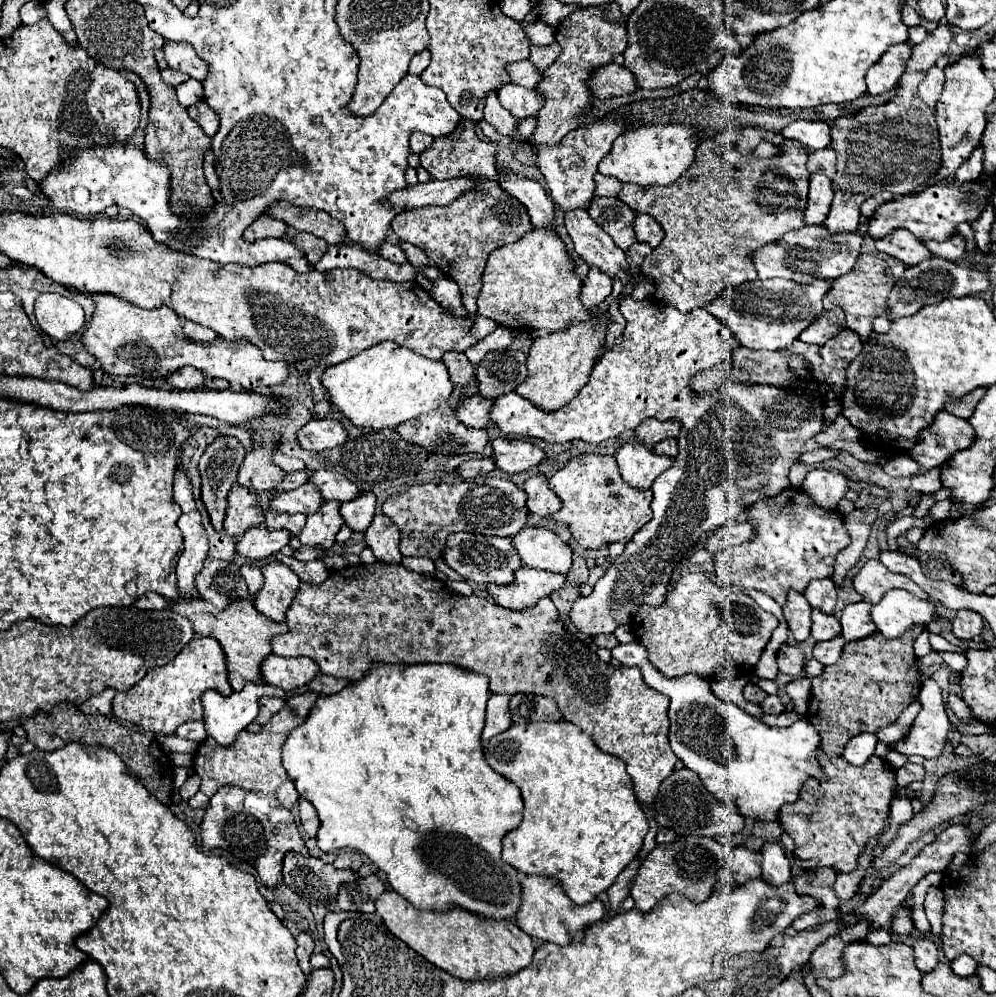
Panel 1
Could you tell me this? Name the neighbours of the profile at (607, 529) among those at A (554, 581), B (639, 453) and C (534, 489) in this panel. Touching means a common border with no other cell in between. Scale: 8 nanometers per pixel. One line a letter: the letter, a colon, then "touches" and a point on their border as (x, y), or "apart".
A: apart
B: touches (626, 480)
C: touches (557, 496)

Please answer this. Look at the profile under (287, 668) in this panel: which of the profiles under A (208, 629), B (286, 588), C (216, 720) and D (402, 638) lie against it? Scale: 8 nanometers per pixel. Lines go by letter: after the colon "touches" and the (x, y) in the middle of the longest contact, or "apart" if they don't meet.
A: touches (259, 668)
B: apart
C: touches (274, 686)
D: touches (299, 656)

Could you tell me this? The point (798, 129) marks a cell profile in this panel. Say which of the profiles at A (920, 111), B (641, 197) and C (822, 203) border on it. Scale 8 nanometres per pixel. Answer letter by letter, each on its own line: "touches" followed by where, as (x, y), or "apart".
A: touches (830, 135)
B: touches (798, 141)
C: apart

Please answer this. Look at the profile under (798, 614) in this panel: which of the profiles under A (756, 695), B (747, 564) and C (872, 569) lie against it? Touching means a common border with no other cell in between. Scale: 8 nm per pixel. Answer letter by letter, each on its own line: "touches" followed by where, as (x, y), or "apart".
A: apart
B: touches (787, 593)
C: apart

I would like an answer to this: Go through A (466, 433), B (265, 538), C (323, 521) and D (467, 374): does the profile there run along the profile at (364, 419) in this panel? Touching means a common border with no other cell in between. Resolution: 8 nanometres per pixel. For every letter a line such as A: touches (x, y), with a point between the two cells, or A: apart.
A: touches (427, 412)
B: apart
C: apart
D: touches (449, 372)

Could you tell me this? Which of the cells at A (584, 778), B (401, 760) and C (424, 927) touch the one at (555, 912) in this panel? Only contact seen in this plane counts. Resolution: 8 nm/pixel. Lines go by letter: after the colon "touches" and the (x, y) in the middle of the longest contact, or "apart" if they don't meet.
A: touches (561, 884)
B: touches (520, 896)
C: touches (521, 929)

